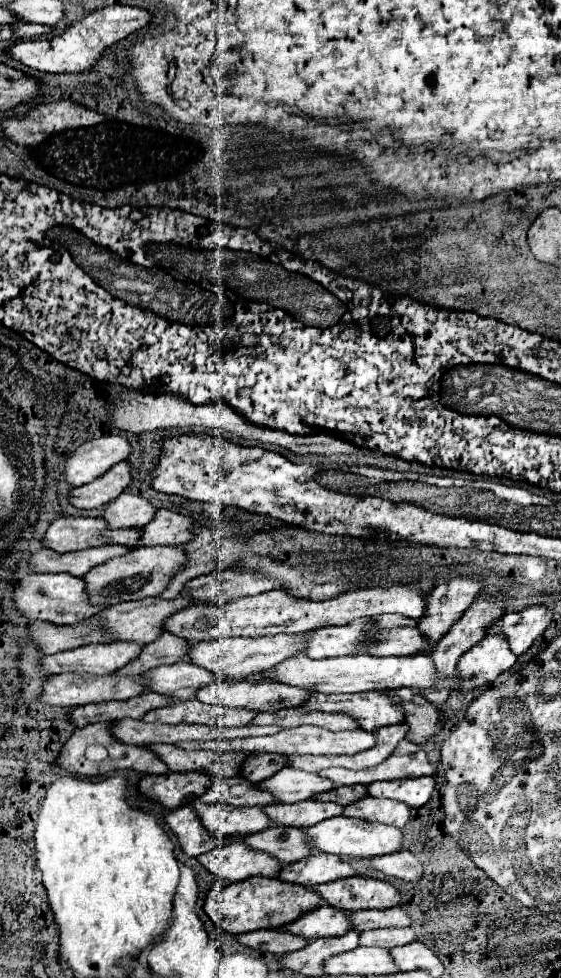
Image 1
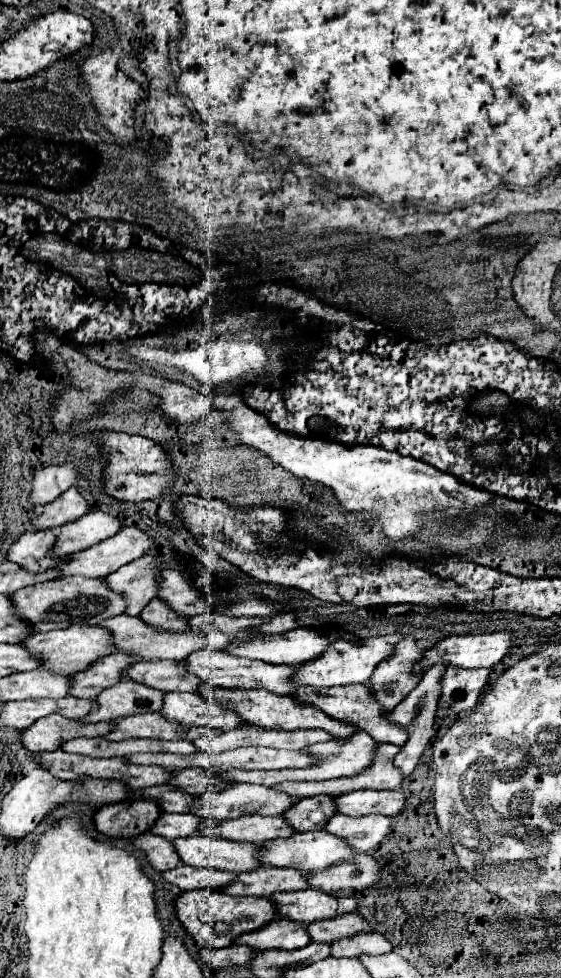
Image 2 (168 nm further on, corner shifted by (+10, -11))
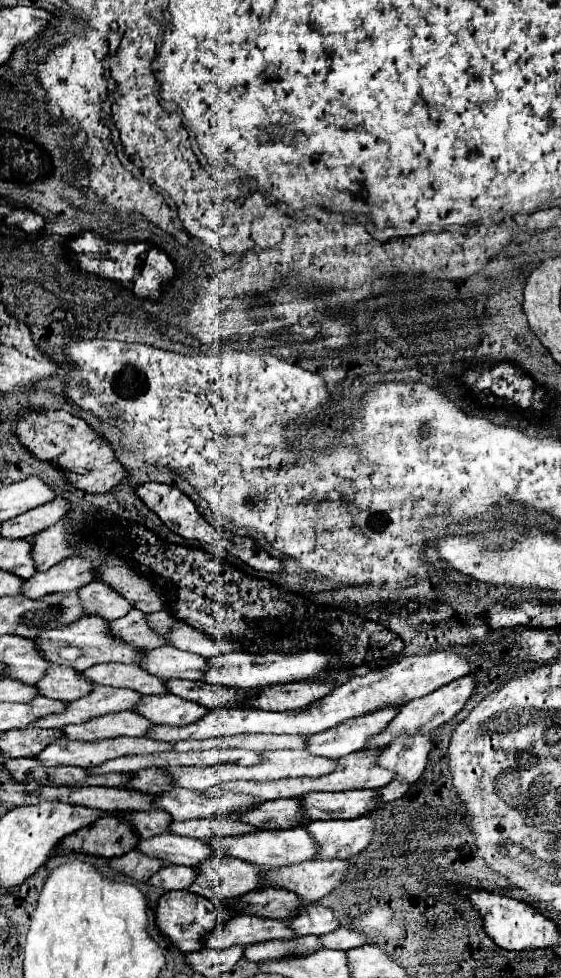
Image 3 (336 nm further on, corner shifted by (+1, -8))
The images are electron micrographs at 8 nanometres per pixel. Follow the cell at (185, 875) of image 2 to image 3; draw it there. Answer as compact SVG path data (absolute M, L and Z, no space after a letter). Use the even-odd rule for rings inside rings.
M164 865L158 873L154 873L148 879L148 883L154 887L160 887L164 891L182 891L188 885L192 885L192 879L196 879L196 867Z

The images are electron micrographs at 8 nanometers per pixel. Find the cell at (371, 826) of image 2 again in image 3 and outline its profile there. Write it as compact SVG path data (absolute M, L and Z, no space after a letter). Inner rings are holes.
M366 815L350 821L312 821L306 831L318 845L314 859L348 859L368 847L374 821Z

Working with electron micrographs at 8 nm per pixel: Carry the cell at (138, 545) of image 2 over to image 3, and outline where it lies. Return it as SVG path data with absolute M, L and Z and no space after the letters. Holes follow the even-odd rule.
M68 557L54 567L50 567L44 573L36 573L22 585L22 595L28 599L40 599L50 593L62 593L62 591L76 591L90 581L94 581L92 569L98 561L84 559L84 557Z

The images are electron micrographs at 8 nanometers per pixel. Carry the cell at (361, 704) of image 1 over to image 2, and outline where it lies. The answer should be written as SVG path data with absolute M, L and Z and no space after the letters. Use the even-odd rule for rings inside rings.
M203 684L201 694L205 694L205 698L219 698L221 702L231 702L231 706L235 706L235 710L239 710L239 714L243 714L243 718L247 718L249 724L259 726L259 728L267 728L267 730L321 728L325 732L333 734L335 738L347 738L347 736L355 734L355 730L359 730L355 724L347 724L347 722L339 722L335 718L329 718L325 712L321 712L319 708L315 708L311 704L297 702L295 698L283 698L283 696L271 694L267 690L241 692L241 690L227 690L227 688L217 688L217 686L211 686L211 684Z

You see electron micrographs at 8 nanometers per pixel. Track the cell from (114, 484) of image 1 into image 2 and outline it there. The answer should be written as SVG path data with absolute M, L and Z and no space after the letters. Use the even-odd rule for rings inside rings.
M71 488L63 492L57 500L35 508L35 516L33 516L35 530L47 530L53 526L63 526L67 522L73 522L75 518L81 518L83 514L87 514L89 508L91 506L85 500L83 492L79 488Z

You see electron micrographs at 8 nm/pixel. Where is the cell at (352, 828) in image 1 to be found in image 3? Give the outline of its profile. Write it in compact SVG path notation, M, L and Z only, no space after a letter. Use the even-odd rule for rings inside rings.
M292 827L292 829L274 829L274 831L254 831L240 837L212 837L210 847L216 855L228 855L242 859L252 865L260 867L282 867L294 865L300 861L314 859L316 855L316 841L308 835L306 827Z

